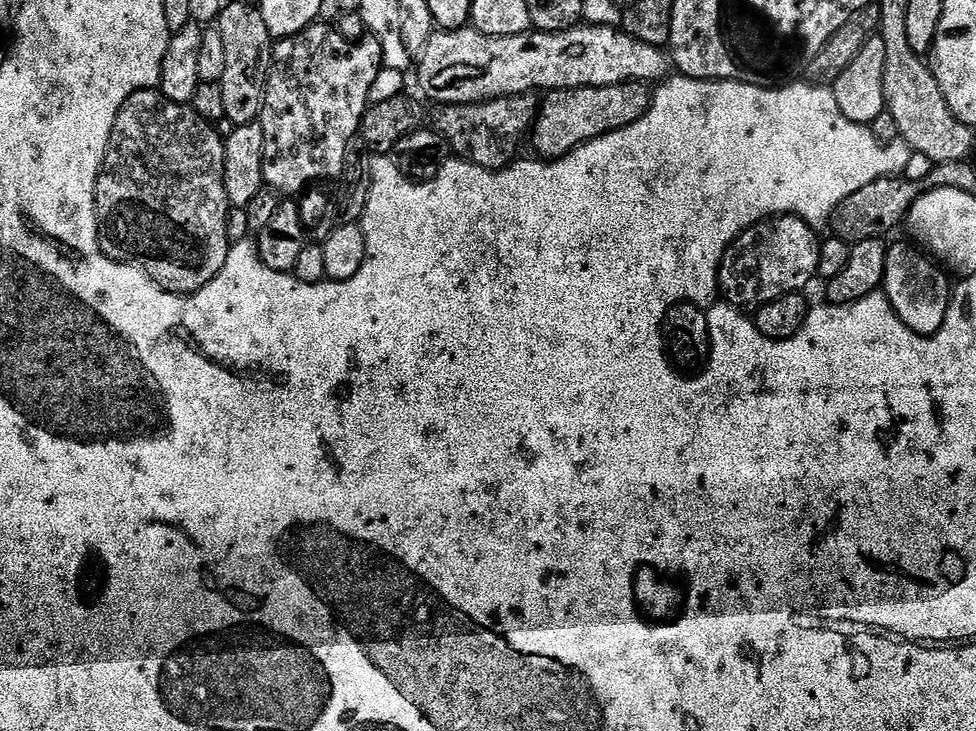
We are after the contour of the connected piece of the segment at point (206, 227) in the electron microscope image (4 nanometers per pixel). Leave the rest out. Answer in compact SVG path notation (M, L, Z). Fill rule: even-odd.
M143 88L141 92L135 92L124 103L122 110L116 119L116 125L112 131L112 141L108 147L108 156L104 159L106 171L96 180L96 210L102 221L103 227L112 235L112 241L107 241L106 251L111 260L127 261L129 257L137 264L162 290L177 292L180 296L190 296L192 293L202 290L212 279L220 274L226 266L230 239L228 240L228 212L230 205L226 194L226 178L224 177L224 163L226 162L226 150L224 149L225 137L215 123L202 118L192 108L191 104L179 104L170 98L166 98L163 92L156 88Z

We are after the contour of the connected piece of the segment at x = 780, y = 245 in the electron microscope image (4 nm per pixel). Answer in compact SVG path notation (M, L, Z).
M774 216L771 220L763 220L744 233L728 248L727 254L720 263L720 292L723 299L741 310L755 310L766 302L774 302L774 298L782 298L791 292L803 293L804 287L811 280L817 279L818 254L822 243L817 229L806 223L801 216Z

